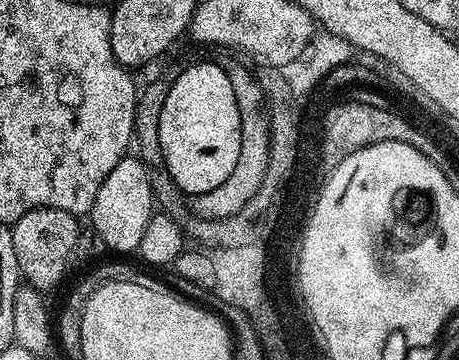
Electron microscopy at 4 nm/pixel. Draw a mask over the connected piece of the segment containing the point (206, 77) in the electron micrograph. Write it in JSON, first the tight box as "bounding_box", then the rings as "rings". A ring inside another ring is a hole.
{"bounding_box":[158,64,241,197],"rings":[[[224,64],[185,67],[166,94],[158,122],[162,154],[170,178],[189,197],[215,190],[233,173],[241,147],[238,102]]]}

